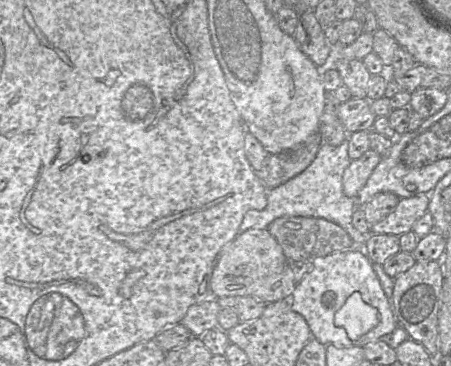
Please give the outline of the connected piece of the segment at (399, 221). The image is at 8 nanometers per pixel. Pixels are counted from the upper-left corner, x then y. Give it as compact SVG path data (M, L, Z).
M430 194L401 198L392 213L370 226L370 233L400 236L412 231L414 223L428 211L429 202Z

